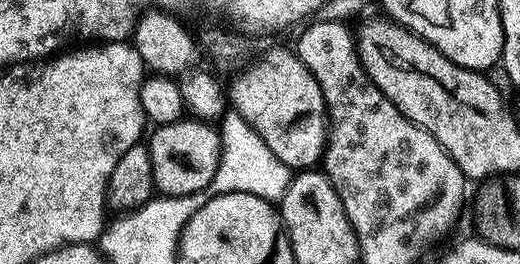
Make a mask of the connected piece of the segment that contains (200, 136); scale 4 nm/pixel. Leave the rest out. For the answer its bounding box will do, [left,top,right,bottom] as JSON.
[146,119,220,197]

